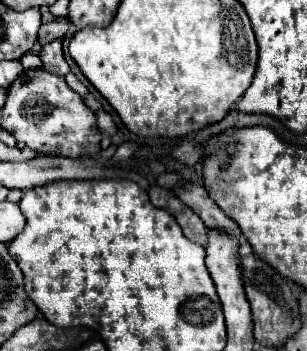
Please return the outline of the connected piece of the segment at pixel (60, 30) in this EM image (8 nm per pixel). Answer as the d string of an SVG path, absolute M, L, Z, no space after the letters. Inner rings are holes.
M57 18L53 22L43 24L39 28L39 42L41 44L47 44L47 42L51 42L55 38L63 38L67 34L69 26L71 26L71 20L69 18Z

